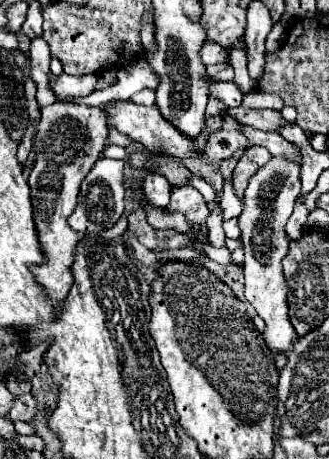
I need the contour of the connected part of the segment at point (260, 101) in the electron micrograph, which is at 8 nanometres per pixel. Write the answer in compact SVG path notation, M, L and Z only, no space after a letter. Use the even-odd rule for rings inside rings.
M250 91L246 93L246 97L242 99L242 107L248 109L272 109L280 111L284 107L284 101L276 95L268 95L268 93L258 93L258 91Z

